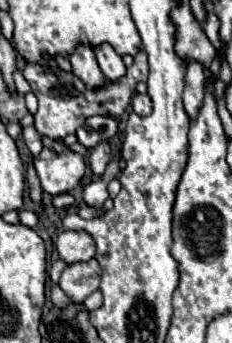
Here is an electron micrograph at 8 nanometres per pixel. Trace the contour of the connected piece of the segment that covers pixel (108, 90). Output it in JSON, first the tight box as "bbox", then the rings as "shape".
{"bbox":[22,52,148,140],"shape":[[[138,52],[134,56],[134,64],[126,68],[126,76],[120,78],[120,82],[106,82],[100,88],[90,90],[84,86],[80,78],[76,78],[74,72],[64,72],[60,68],[50,68],[50,66],[40,66],[28,62],[26,68],[22,70],[24,78],[28,80],[34,96],[38,98],[38,112],[34,114],[34,126],[42,136],[48,136],[52,140],[62,140],[68,134],[74,134],[76,128],[84,124],[86,118],[100,114],[100,116],[114,116],[118,118],[130,104],[136,84],[140,80],[148,78],[148,58],[146,52]]]}

